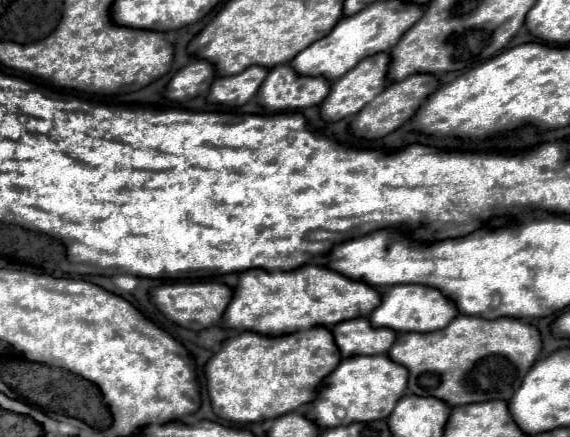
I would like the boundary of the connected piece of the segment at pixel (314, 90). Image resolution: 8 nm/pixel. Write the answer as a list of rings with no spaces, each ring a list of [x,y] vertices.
[[[281,64],[271,68],[261,84],[259,102],[275,112],[317,106],[329,94],[329,84],[331,82],[325,76],[303,76],[289,64]]]

